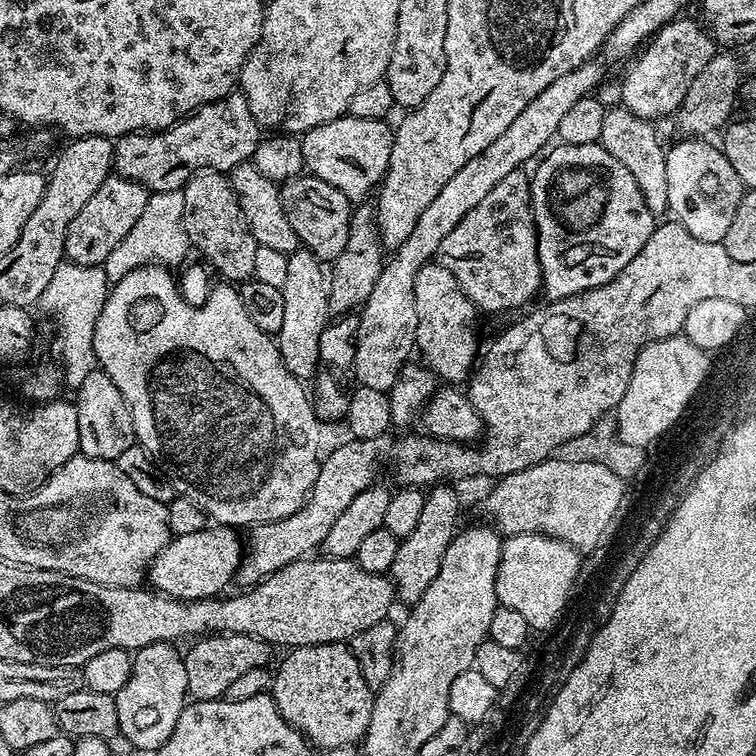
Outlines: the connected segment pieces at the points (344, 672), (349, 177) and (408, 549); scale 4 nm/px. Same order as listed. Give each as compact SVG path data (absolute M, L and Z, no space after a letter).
M347 643L319 644L294 648L287 653L288 657L280 664L270 680L270 695L278 706L282 718L291 728L296 728L308 739L309 744L317 749L334 746L359 745L370 726L374 690L366 686L366 678L362 678L362 670L358 670L358 662L354 658L351 647Z
M345 114L334 122L314 126L314 130L303 133L300 140L305 169L311 175L322 178L322 182L330 182L334 190L342 190L349 200L363 201L367 197L364 195L371 188L373 191L384 179L390 166L394 128L388 123L387 119L354 118Z
M441 482L427 489L422 502L422 515L418 517L414 531L403 537L398 546L398 555L394 558L394 566L390 579L396 589L396 600L411 606L426 594L426 586L434 582L438 570L442 566L442 557L446 554L446 546L455 538L460 520L460 500L456 497L455 487Z

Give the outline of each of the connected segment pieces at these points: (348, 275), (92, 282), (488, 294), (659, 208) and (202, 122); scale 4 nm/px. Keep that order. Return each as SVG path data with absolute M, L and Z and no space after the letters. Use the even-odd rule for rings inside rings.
M368 202L353 207L346 250L342 250L342 254L338 254L338 258L330 264L329 313L348 314L359 309L366 302L366 298L370 298L370 290L374 290L374 282L378 282L378 274L382 274L385 259L386 252L380 243L380 231L376 228L375 207Z
M71 262L60 264L58 270L54 270L54 278L50 278L46 290L42 290L38 304L52 315L52 320L56 323L56 337L52 344L60 355L58 367L64 373L64 382L69 389L80 388L86 377L97 371L94 326L109 291L110 282L101 265L82 266Z
M521 170L506 174L446 238L442 238L442 246L438 246L435 259L443 268L450 270L458 282L458 286L466 294L466 298L476 305L481 313L512 312L523 304L531 305L536 292L541 291L542 270L538 262L538 238L532 217L532 182L527 171Z
M623 106L609 107L604 114L602 134L599 144L630 174L634 174L634 182L638 182L638 190L642 190L642 198L653 214L668 212L668 191L666 190L666 148L660 145L660 136L656 133L657 125L650 120L635 116L632 111Z
M234 90L229 96L204 104L197 112L191 112L183 120L170 125L163 132L131 132L125 136L115 137L112 145L112 167L115 175L133 180L143 188L147 188L149 193L181 190L197 172L211 170L228 174L240 164L249 163L261 139L260 123L256 121L254 114L250 114L250 106L246 102L244 93Z

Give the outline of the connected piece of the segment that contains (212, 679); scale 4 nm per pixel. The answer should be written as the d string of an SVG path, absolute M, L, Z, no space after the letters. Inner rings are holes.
M209 634L199 637L187 645L183 653L186 666L186 686L192 700L218 700L223 697L226 686L232 685L242 674L250 674L255 668L268 668L273 645L266 643L258 636L246 634ZM192 644L192 645L191 645Z

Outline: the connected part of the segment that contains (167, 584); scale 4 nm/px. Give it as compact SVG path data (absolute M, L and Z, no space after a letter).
M209 526L194 534L172 536L168 545L152 559L146 569L146 580L155 591L172 596L175 600L207 600L216 598L225 591L224 587L233 583L236 571L240 568L242 559L242 540L238 537L237 529L231 526Z

